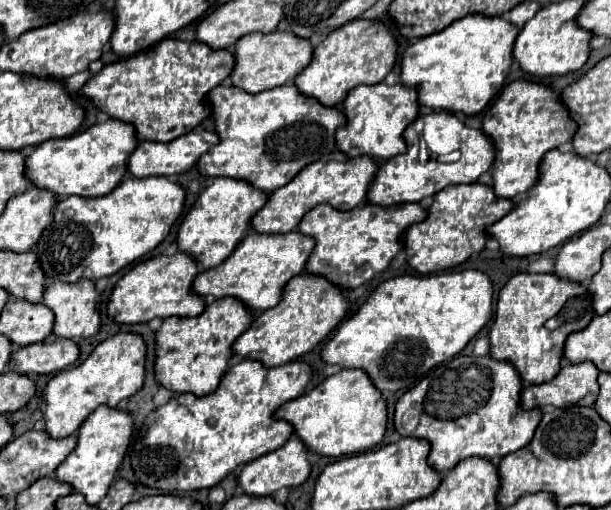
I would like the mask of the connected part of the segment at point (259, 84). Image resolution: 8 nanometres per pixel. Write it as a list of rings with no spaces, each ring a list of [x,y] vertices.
[[[254,32],[248,36],[242,36],[234,48],[236,56],[236,66],[232,72],[232,84],[238,88],[244,88],[246,92],[260,92],[260,90],[270,90],[282,84],[288,84],[300,74],[306,64],[312,62],[312,44],[310,40],[298,38],[292,32]]]

